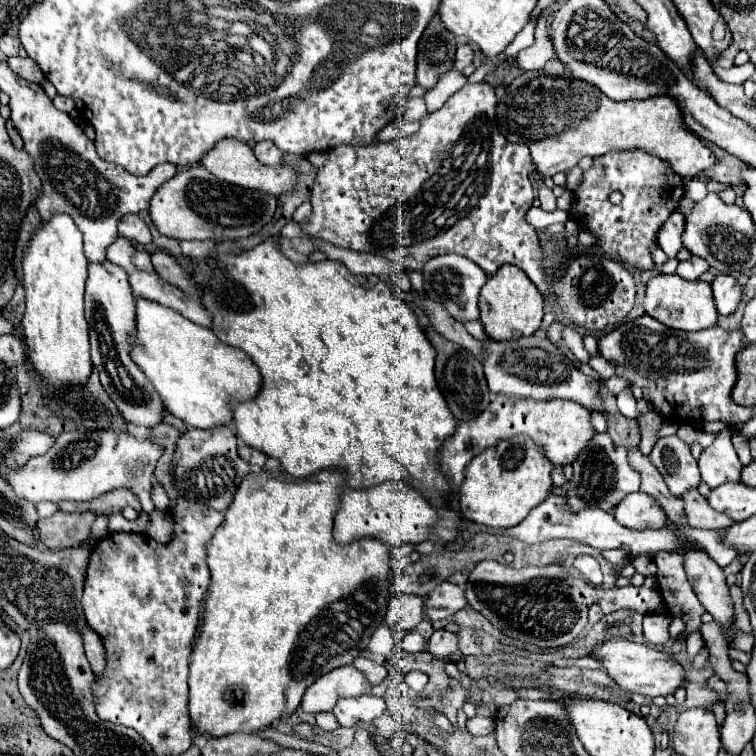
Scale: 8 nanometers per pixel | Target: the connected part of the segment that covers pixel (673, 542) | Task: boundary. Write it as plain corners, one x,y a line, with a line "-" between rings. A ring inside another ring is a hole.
549,496
541,506
537,506
519,526
511,528
511,530
497,530
497,534
505,534
511,538
517,538
521,542
527,544
539,544
551,538
573,538
579,540
583,544
589,544
593,548
599,550
609,550
609,548
621,548
633,554
657,554
657,552
681,552
687,548
697,548
707,552
707,556
711,556
721,568
729,566
735,558
737,558
737,550
731,550
731,546
723,546
723,534
727,528
719,528
719,530
699,530
693,528
689,524
683,526
667,526
663,530
631,530
627,526
621,526
613,514
603,512
603,510
579,510
573,512
563,496

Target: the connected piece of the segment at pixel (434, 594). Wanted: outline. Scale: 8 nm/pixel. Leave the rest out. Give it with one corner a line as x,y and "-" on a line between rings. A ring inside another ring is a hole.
441,582
427,594
423,616
431,622
451,620
453,614
457,610
461,610
465,604
467,604
467,600
459,586
455,586
451,582

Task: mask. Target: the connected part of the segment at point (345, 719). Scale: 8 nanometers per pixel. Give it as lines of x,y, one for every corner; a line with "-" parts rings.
371,694
357,696
357,698
341,698
333,708
339,726
371,724
383,712
385,712
385,700

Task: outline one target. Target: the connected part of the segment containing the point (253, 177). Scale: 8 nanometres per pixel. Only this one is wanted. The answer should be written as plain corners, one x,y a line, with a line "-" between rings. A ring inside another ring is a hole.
223,138
223,142
217,142
201,160
199,160
213,176
217,176
219,180
223,182
229,182
229,184
237,184
237,186
243,186
243,188
255,188
255,190
265,190
265,192
271,192
275,196
281,196
283,192
291,190
297,182
297,172
291,170
289,166
285,164
279,164
279,166
263,166
253,150
245,144
245,142
237,142
235,138

